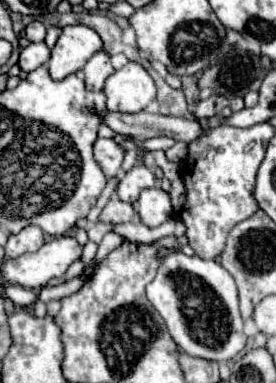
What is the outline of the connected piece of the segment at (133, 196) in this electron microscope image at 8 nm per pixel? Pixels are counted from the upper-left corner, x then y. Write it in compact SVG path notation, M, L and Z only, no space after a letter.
M137 164L129 172L125 172L125 176L121 178L121 182L117 186L117 196L123 202L131 202L133 204L139 198L141 190L153 188L155 184L157 184L157 180L155 180L153 170L143 166L143 164Z

